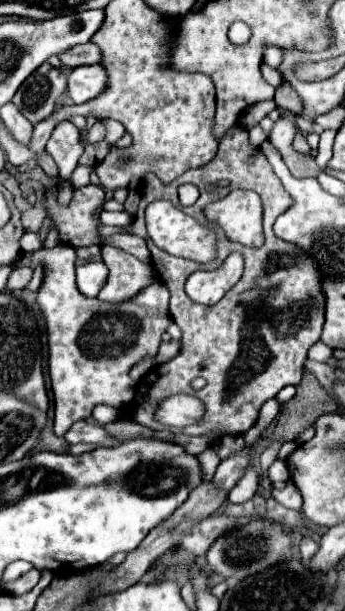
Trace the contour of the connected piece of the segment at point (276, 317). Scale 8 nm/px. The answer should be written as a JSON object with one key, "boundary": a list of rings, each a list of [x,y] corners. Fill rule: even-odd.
{"boundary":[[[220,230],[216,232],[216,246],[216,258],[210,264],[198,264],[194,260],[166,254],[148,240],[152,264],[172,294],[172,320],[182,330],[180,354],[162,366],[154,366],[148,380],[144,376],[136,390],[134,404],[138,406],[132,406],[132,418],[150,430],[170,430],[162,422],[154,420],[154,416],[156,404],[174,394],[196,396],[206,408],[200,422],[174,432],[200,436],[216,428],[226,428],[232,434],[240,434],[252,428],[258,420],[260,406],[268,398],[274,398],[284,386],[296,386],[300,382],[308,348],[320,340],[326,298],[320,274],[310,254],[304,254],[302,248],[280,240],[278,236],[266,238],[262,248],[246,248],[226,240]],[[232,252],[240,252],[244,256],[244,274],[240,282],[214,306],[192,302],[184,292],[186,278],[196,270],[218,268]],[[198,376],[208,382],[200,392],[190,386]]]}

